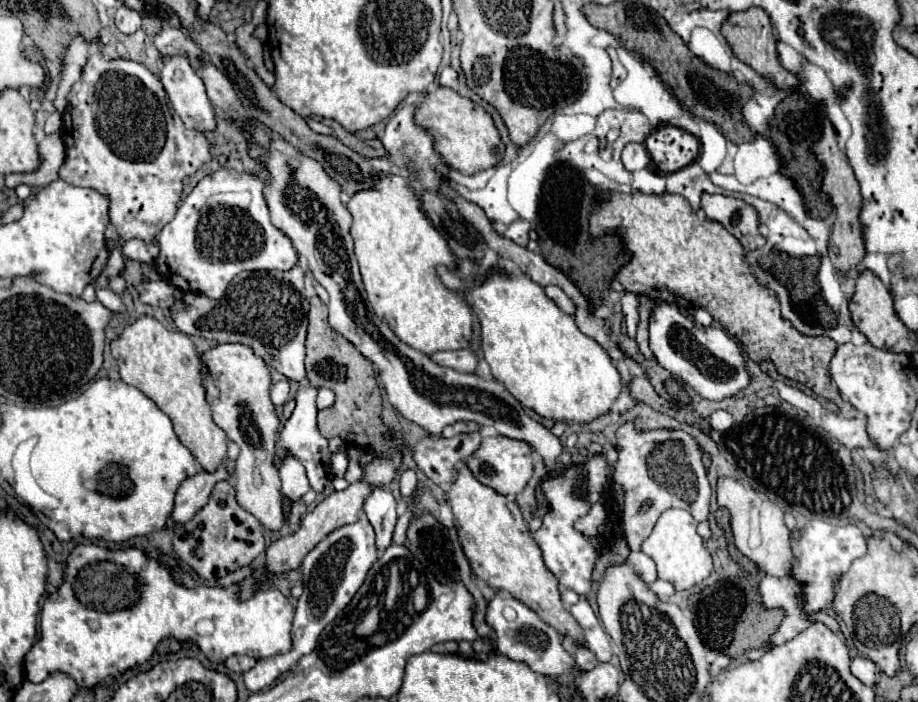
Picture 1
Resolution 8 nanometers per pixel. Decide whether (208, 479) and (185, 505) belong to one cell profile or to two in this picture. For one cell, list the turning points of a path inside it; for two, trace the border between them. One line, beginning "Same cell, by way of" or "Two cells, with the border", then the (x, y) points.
Same cell, by way of (206, 490)

